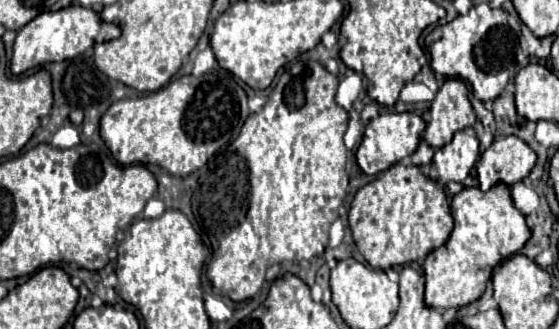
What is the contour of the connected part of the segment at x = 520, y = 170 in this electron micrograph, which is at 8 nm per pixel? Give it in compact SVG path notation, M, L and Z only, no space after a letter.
M496 137L494 143L482 153L476 165L476 179L482 191L496 183L512 187L526 179L536 163L536 153L518 137Z

